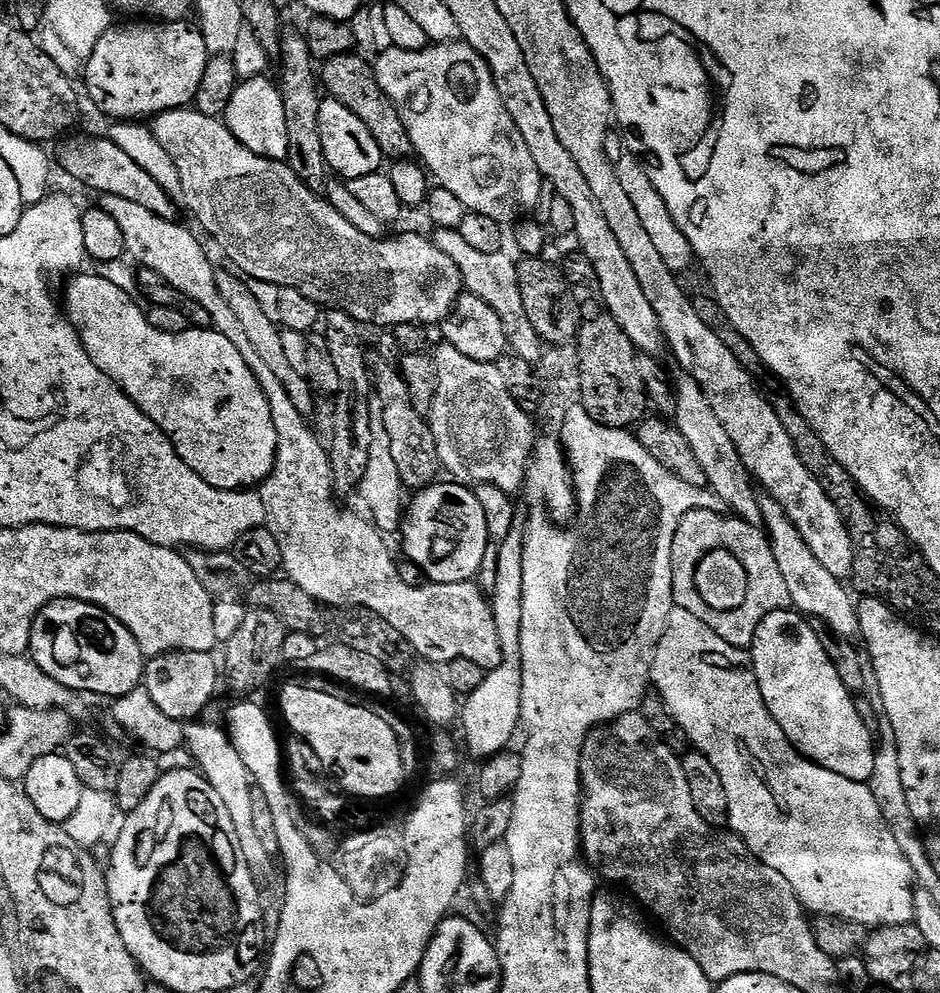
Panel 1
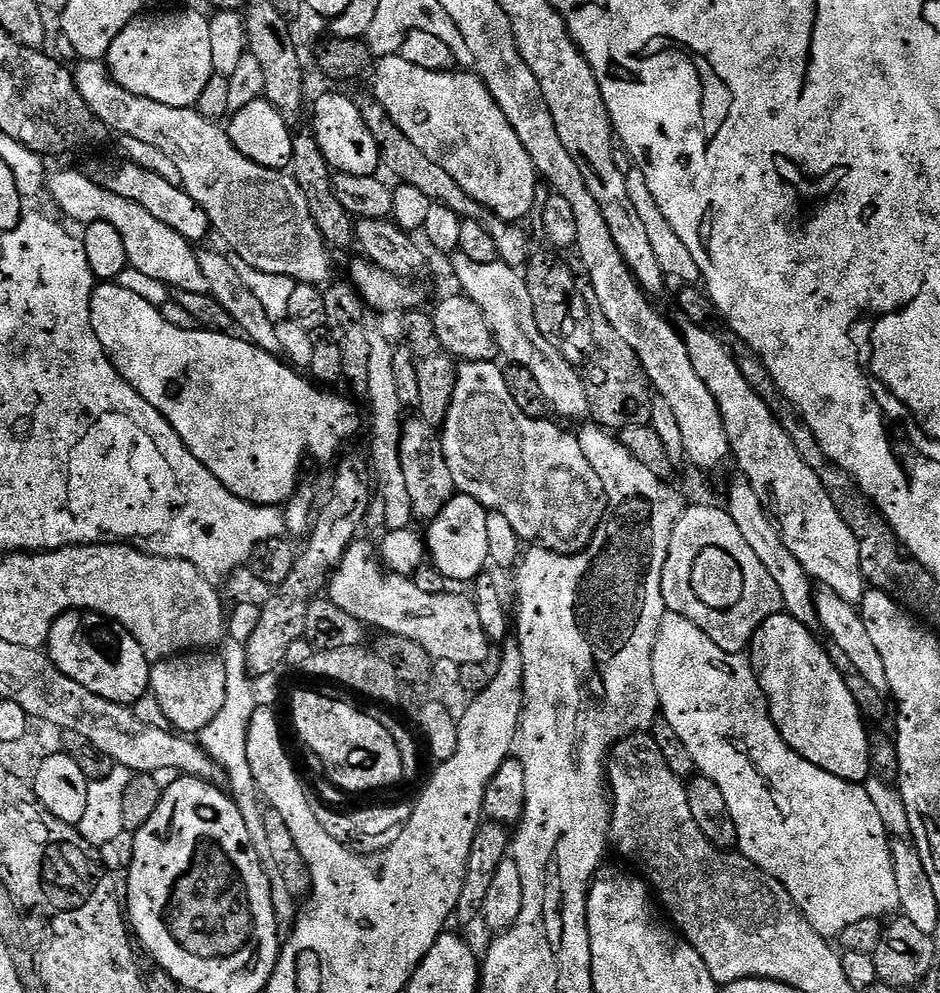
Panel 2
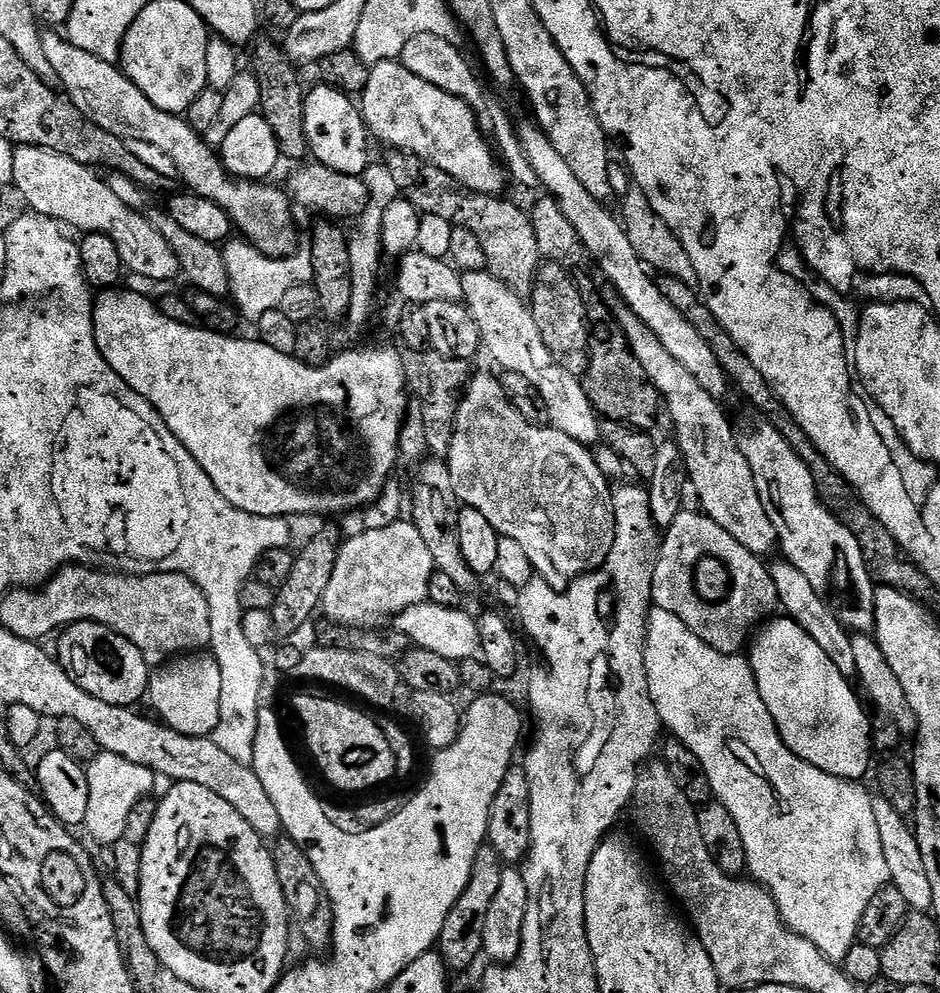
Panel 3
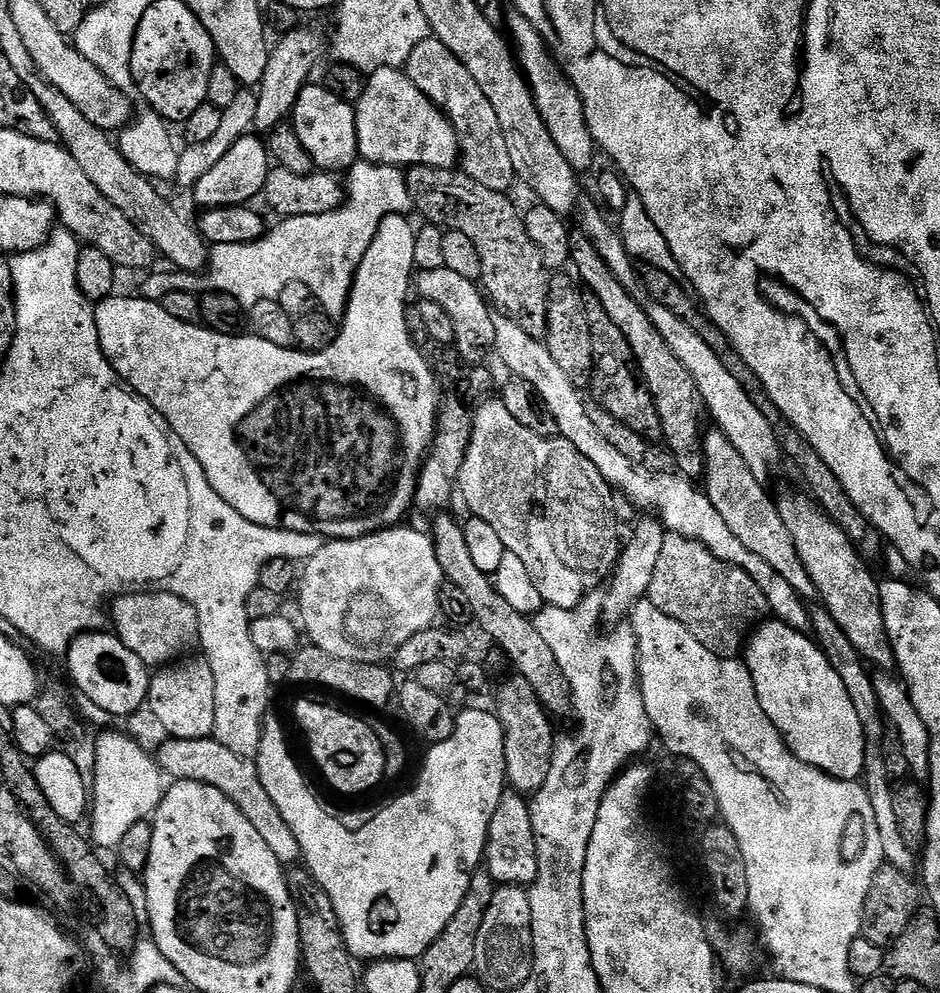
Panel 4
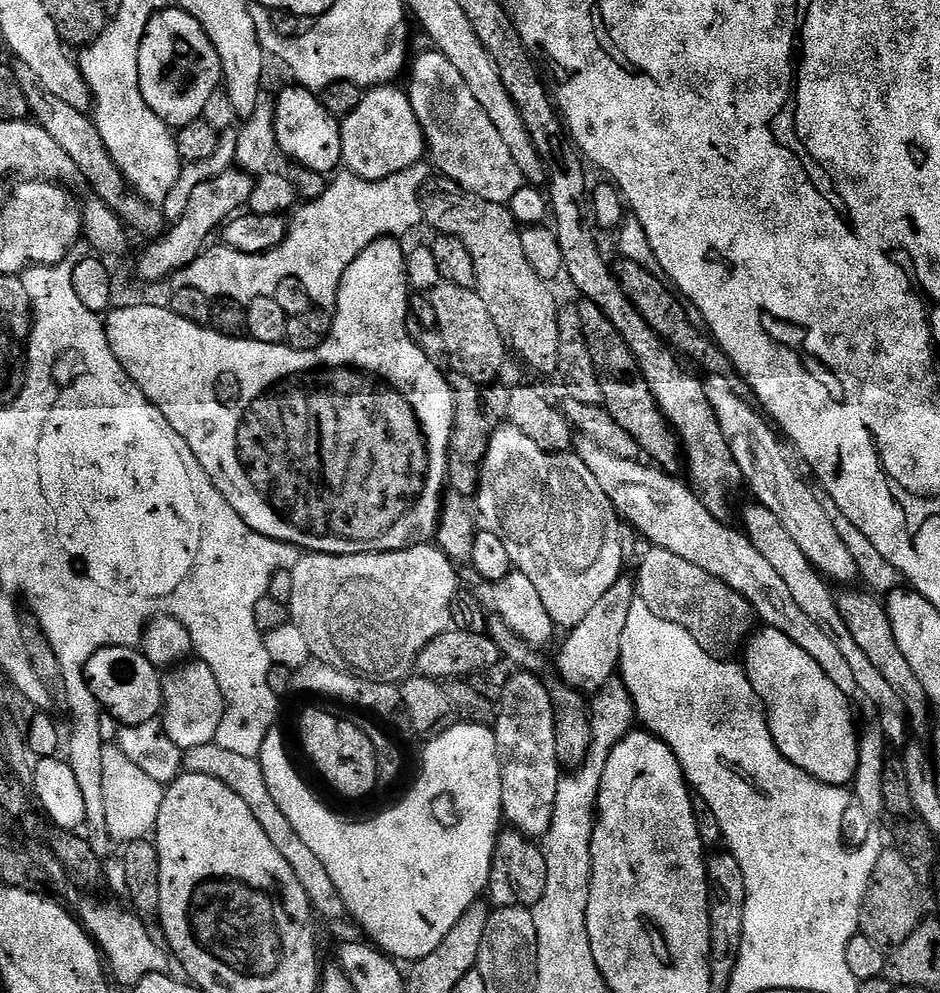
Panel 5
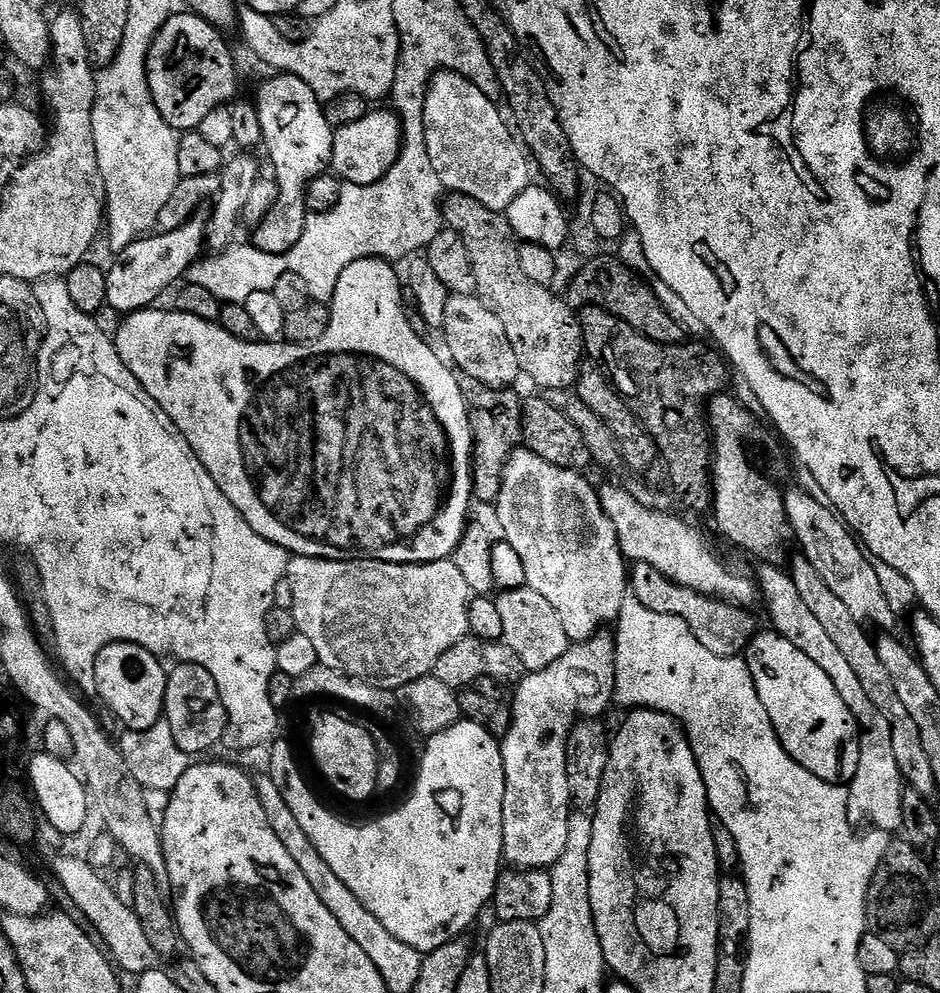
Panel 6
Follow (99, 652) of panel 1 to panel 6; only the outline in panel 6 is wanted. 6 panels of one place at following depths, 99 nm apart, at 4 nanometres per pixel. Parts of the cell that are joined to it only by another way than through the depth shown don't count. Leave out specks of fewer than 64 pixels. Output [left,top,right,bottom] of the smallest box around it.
[94,644,168,732]

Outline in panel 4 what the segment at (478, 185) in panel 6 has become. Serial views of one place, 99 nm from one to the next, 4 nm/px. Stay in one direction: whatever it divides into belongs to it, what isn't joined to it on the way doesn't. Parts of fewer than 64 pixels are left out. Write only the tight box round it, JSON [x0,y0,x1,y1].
[406,38,518,193]

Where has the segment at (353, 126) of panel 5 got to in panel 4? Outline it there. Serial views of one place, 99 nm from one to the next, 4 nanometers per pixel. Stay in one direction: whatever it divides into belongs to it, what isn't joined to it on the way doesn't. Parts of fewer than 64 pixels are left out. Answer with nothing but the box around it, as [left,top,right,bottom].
[354,68,460,168]

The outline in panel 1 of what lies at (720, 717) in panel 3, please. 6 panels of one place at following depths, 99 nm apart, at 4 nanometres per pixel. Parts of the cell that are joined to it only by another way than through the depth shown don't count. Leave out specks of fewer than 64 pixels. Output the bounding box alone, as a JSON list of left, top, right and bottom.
[651,607,914,926]

